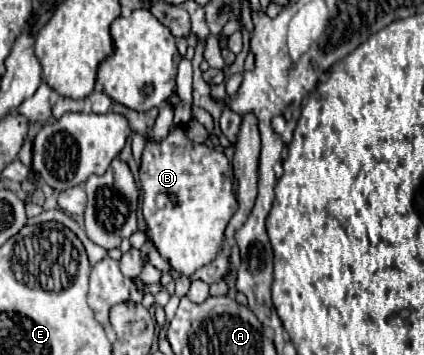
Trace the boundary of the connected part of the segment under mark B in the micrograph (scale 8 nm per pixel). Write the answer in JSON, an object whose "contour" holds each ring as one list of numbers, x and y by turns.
{"contour":[[173,125,165,139,155,141,151,137,145,139,145,149,139,165,139,181,143,191,143,217,147,223,147,235,151,237,155,249,163,259,171,263,171,267,185,277,191,277,197,269,211,263,217,257,217,251,223,243,223,233,227,223,237,211,237,199,233,193,233,169,227,157,221,151,215,151,207,145,193,143,187,137,185,125]]}

